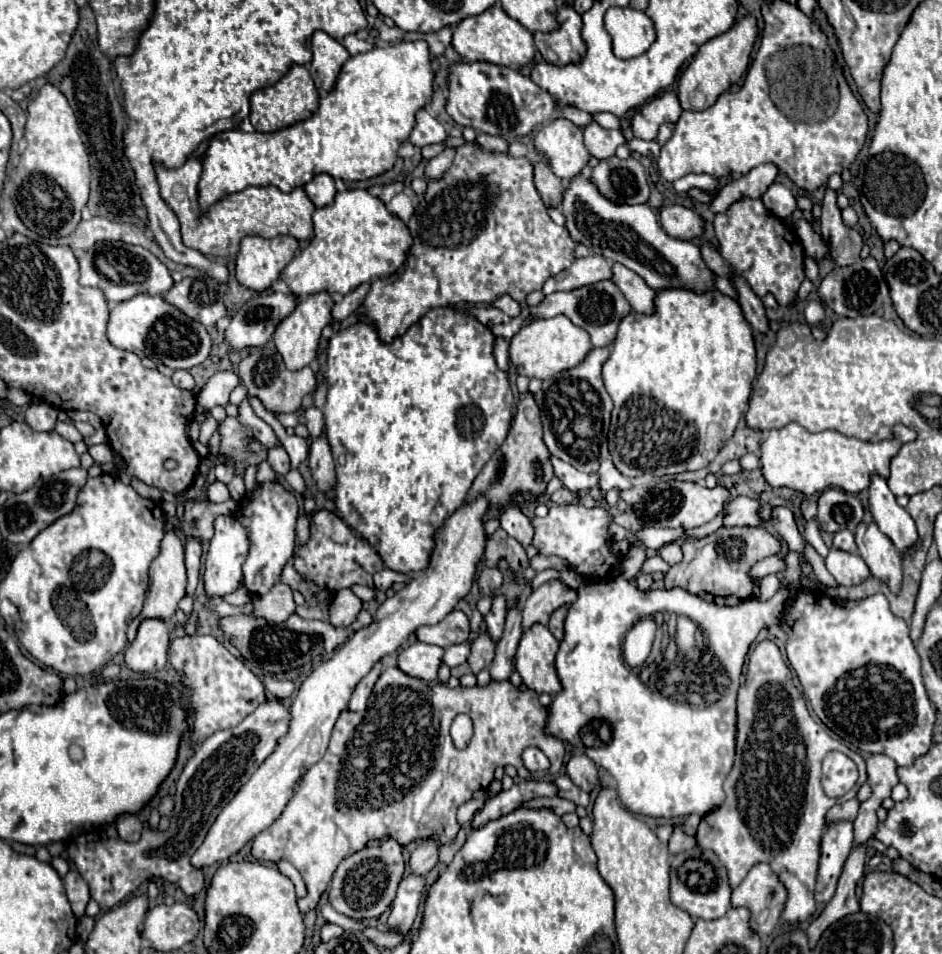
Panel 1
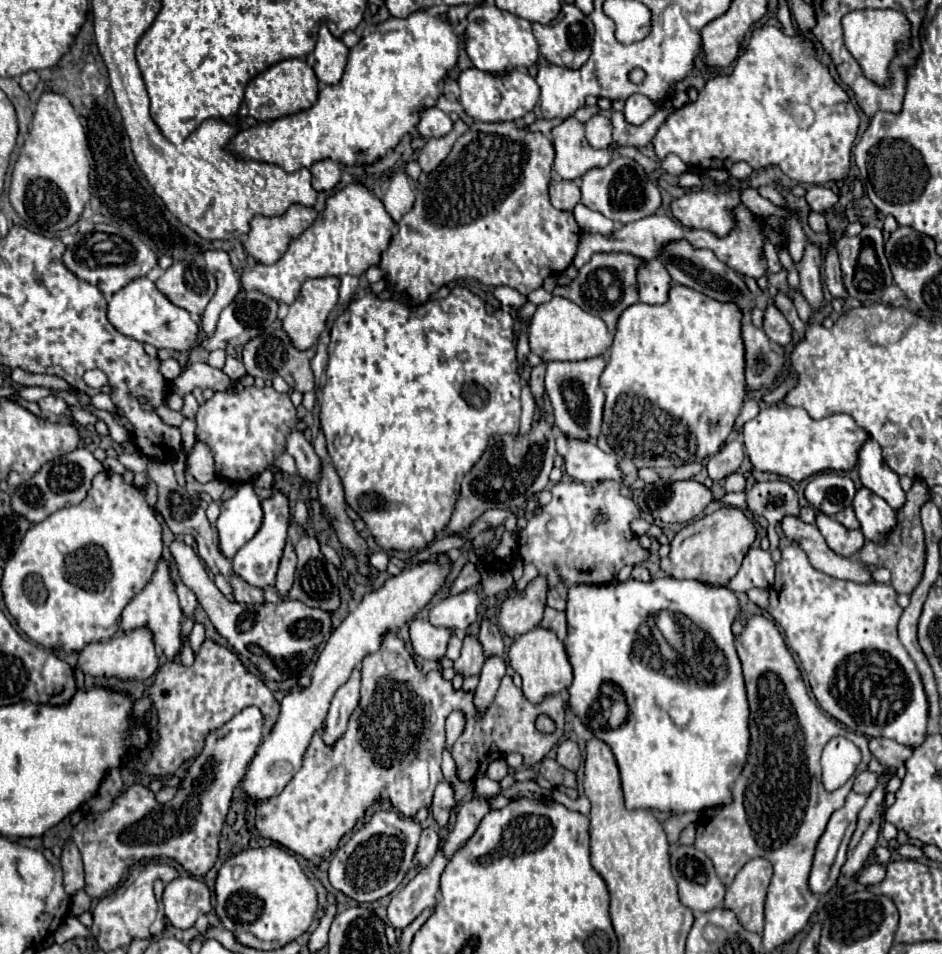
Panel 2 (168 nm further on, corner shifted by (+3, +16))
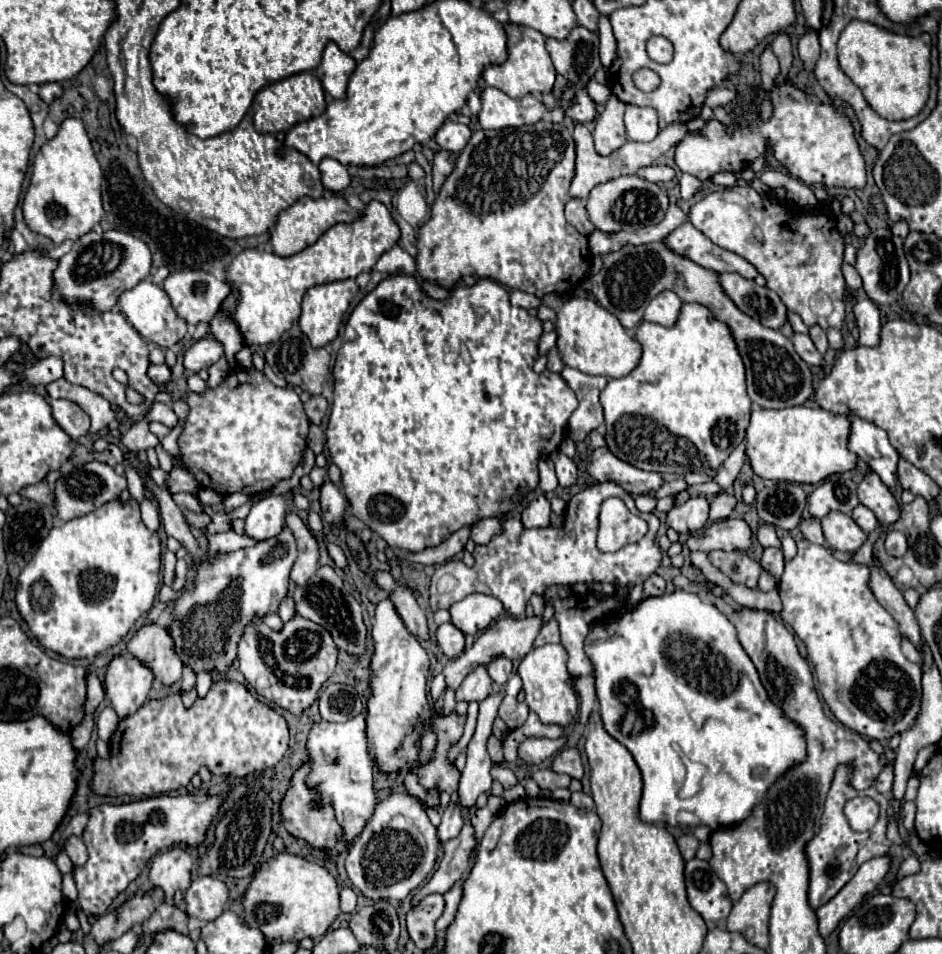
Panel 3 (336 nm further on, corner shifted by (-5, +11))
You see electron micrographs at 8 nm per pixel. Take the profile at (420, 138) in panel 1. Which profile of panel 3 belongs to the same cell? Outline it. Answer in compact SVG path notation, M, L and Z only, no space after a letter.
M446 119L442 123L442 127L436 131L434 135L434 141L446 149L446 151L452 151L452 153L460 153L460 149L464 149L464 145L468 143L470 139L470 129L462 123L456 123L456 121L450 121Z

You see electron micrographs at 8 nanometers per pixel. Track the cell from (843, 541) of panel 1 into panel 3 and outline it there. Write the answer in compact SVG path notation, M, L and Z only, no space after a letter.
M858 505L858 507L854 509L852 519L858 523L858 527L860 527L864 533L872 533L872 531L876 529L876 525L878 525L874 513L872 513L868 507L864 507L864 505Z

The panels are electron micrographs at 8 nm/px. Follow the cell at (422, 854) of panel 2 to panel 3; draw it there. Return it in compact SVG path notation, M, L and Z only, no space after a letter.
M448 805L448 809L442 813L442 823L438 827L438 841L444 845L446 841L450 841L452 837L456 837L460 833L464 825L464 819L462 819L462 811L460 811L460 805Z

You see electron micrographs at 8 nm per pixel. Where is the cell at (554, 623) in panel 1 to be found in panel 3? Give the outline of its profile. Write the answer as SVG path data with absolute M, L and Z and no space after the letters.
M550 619L542 629L540 635L536 637L534 645L546 645L546 643L560 643L560 631L558 631L558 623L554 619Z

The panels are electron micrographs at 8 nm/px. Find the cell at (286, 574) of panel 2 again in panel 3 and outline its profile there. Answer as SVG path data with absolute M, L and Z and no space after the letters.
M288 511L286 525L292 529L298 543L298 559L292 567L290 579L296 585L304 585L318 569L318 541L294 511Z

